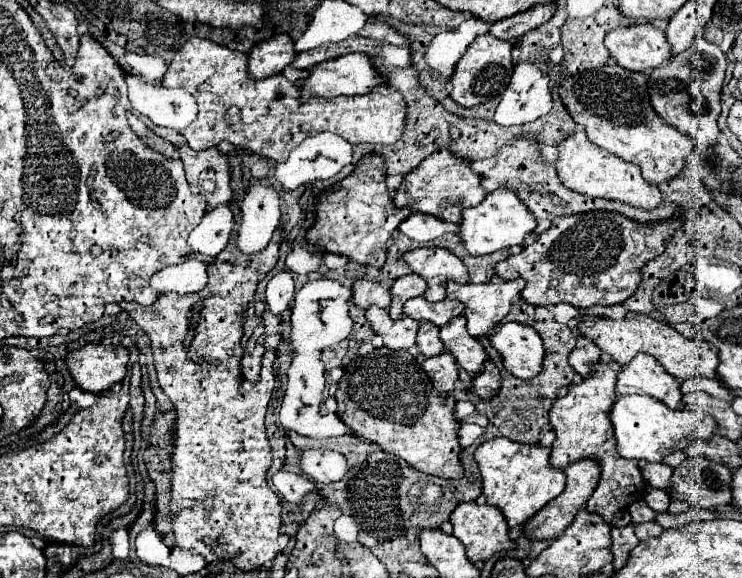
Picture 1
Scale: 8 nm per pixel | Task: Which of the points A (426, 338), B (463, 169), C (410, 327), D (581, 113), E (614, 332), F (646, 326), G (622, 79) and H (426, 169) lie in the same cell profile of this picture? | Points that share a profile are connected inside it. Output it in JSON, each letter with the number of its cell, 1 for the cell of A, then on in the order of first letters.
{"A":1,"B":2,"C":3,"D":4,"E":5,"F":5,"G":4,"H":2}

